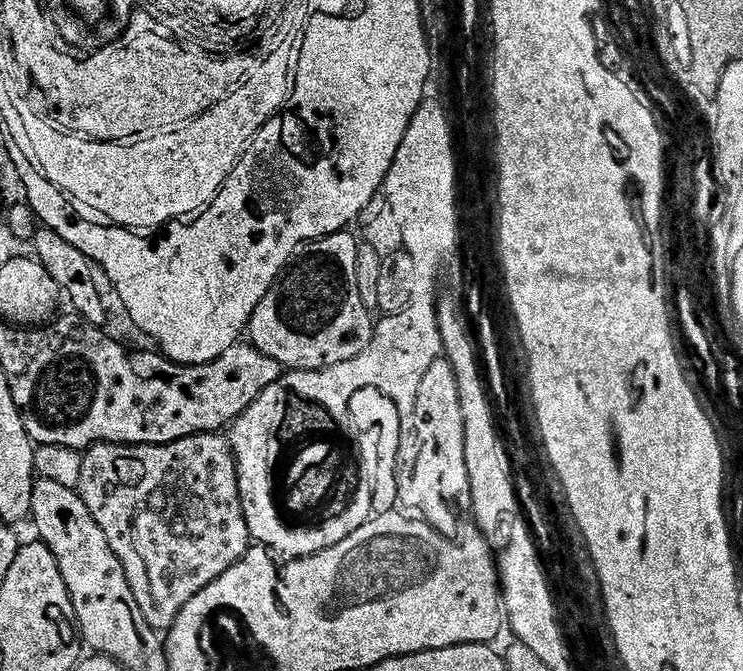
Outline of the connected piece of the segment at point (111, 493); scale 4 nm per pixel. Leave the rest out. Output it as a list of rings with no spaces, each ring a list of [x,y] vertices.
[[[202,432],[198,436],[187,436],[186,438],[182,438],[181,440],[175,440],[174,442],[170,442],[169,444],[110,444],[110,443],[102,443],[102,444],[94,444],[91,448],[87,449],[84,452],[84,464],[85,464],[85,475],[84,475],[84,483],[82,485],[82,495],[84,497],[84,501],[86,502],[86,506],[90,510],[92,514],[94,514],[94,518],[98,522],[100,526],[102,526],[102,530],[105,532],[109,538],[115,537],[115,532],[120,532],[121,540],[119,547],[122,549],[123,555],[125,557],[133,556],[131,567],[134,569],[136,567],[135,575],[138,577],[140,575],[140,580],[142,583],[148,587],[148,600],[152,603],[152,612],[156,615],[156,620],[160,624],[165,624],[165,626],[171,625],[173,621],[175,621],[176,617],[180,615],[180,611],[187,606],[189,602],[193,600],[193,598],[198,595],[202,590],[206,590],[206,586],[210,586],[215,580],[221,576],[222,574],[226,574],[228,570],[230,570],[233,566],[236,565],[242,557],[247,556],[248,549],[250,545],[253,543],[252,531],[248,528],[248,519],[246,518],[246,514],[244,513],[244,499],[241,498],[239,492],[239,470],[237,468],[237,458],[232,450],[232,441],[229,439],[227,435],[217,434],[215,432]]]

